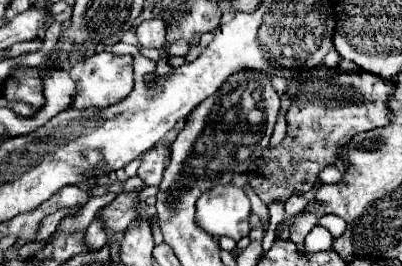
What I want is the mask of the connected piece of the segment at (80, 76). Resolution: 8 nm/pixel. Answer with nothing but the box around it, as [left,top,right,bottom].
[69,52,133,110]

